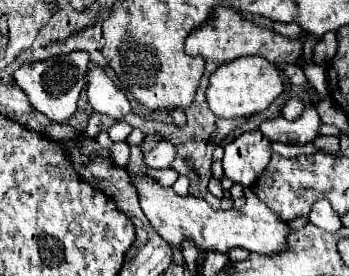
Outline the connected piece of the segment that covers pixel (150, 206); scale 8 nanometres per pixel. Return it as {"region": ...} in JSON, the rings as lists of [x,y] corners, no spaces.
{"region":[[[131,175],[129,179],[133,179],[133,185],[137,187],[139,205],[145,217],[169,245],[181,247],[185,239],[193,239],[203,253],[207,251],[225,253],[231,247],[245,247],[261,255],[281,253],[287,247],[287,237],[291,233],[289,223],[273,215],[273,211],[269,211],[269,207],[265,207],[265,203],[261,203],[261,199],[257,199],[251,191],[245,207],[223,211],[223,209],[213,209],[205,199],[193,195],[179,197],[173,191],[173,187],[163,187],[149,175]]]}

